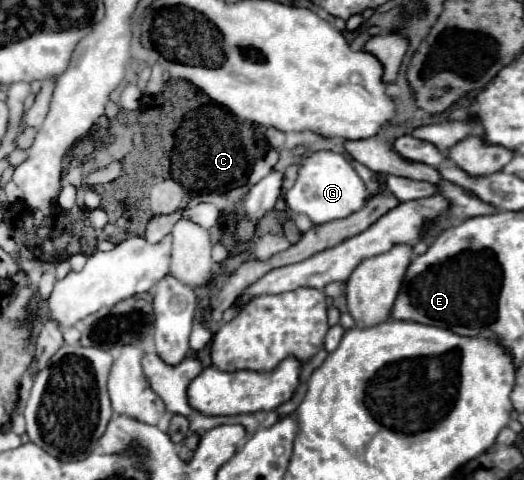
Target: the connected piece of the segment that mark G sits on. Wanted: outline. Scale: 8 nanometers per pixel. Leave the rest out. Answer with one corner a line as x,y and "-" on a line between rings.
294,145
292,153
300,157
298,179
290,191
284,193
284,201
288,209
296,215
306,215
312,225
322,225
332,219
342,219
362,209
368,201
368,189
352,165
334,151
310,151
304,145

